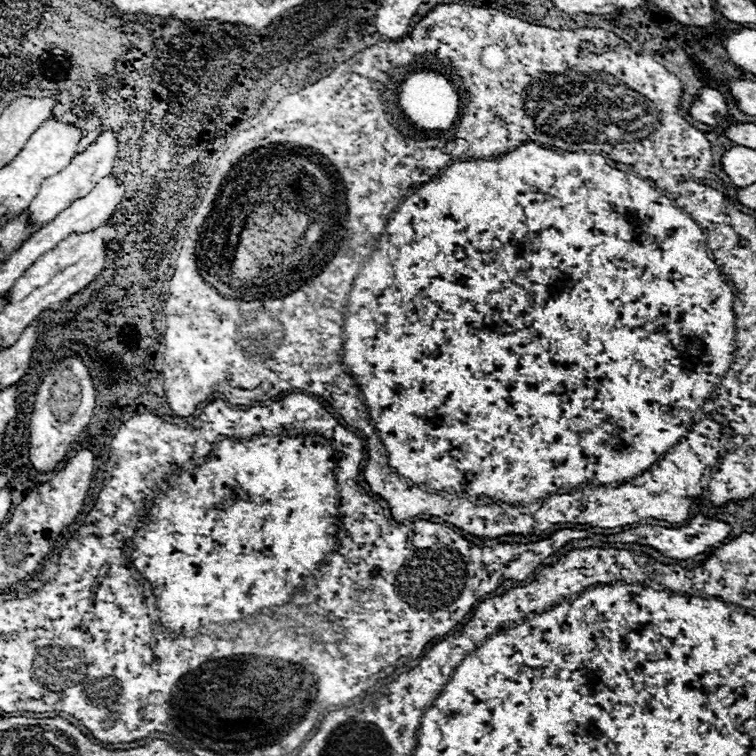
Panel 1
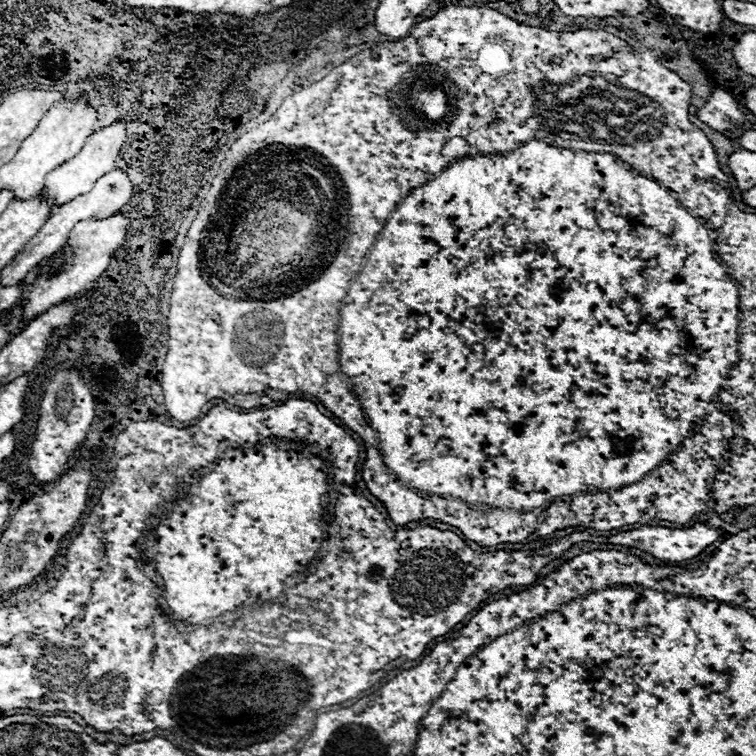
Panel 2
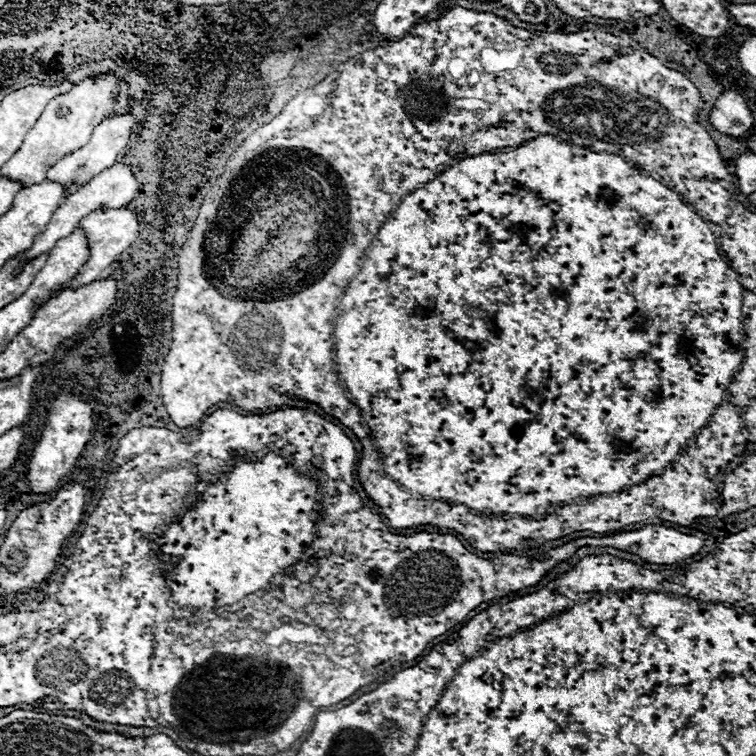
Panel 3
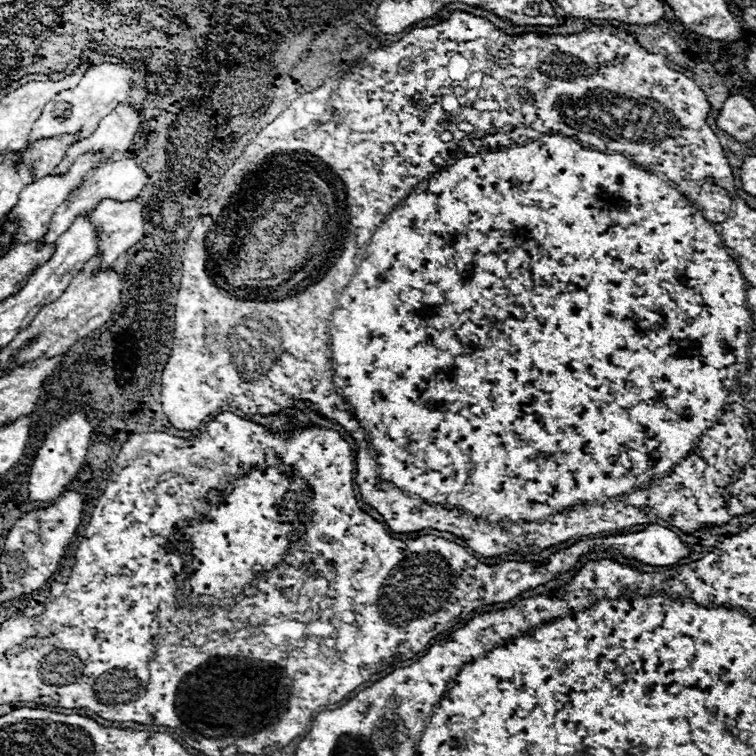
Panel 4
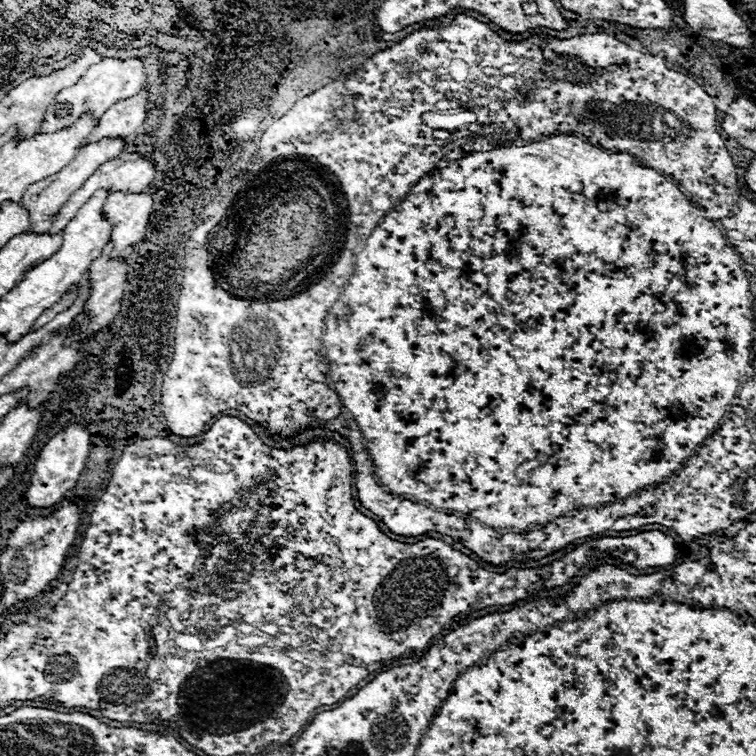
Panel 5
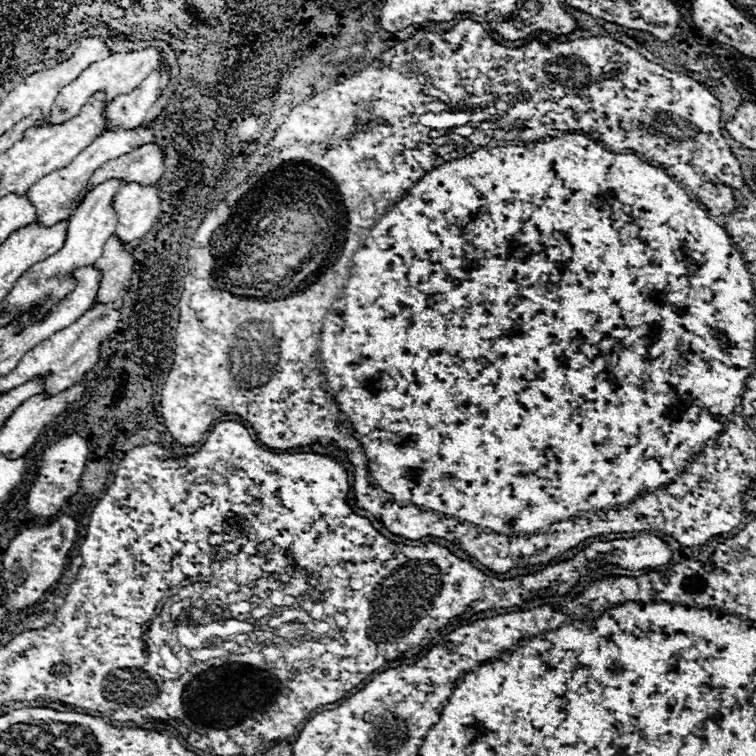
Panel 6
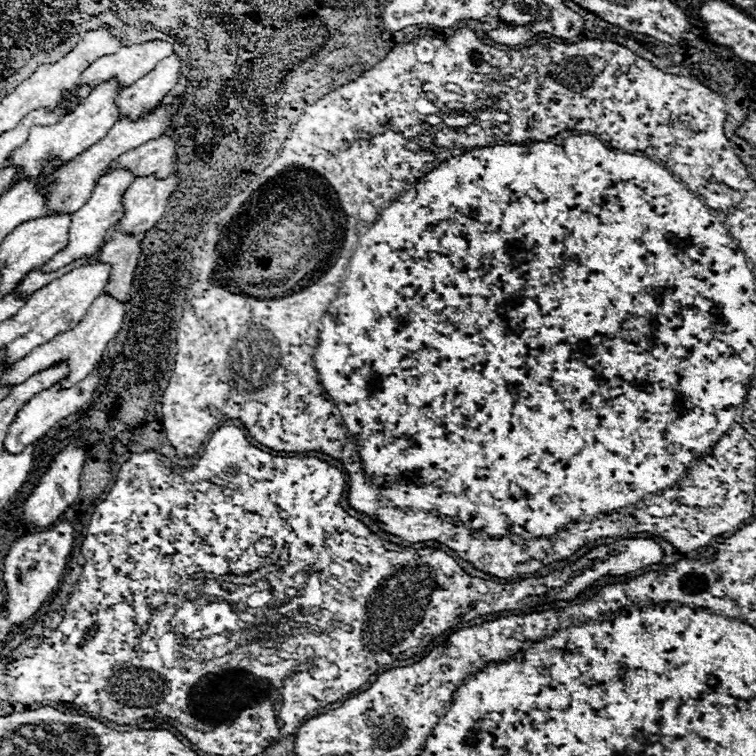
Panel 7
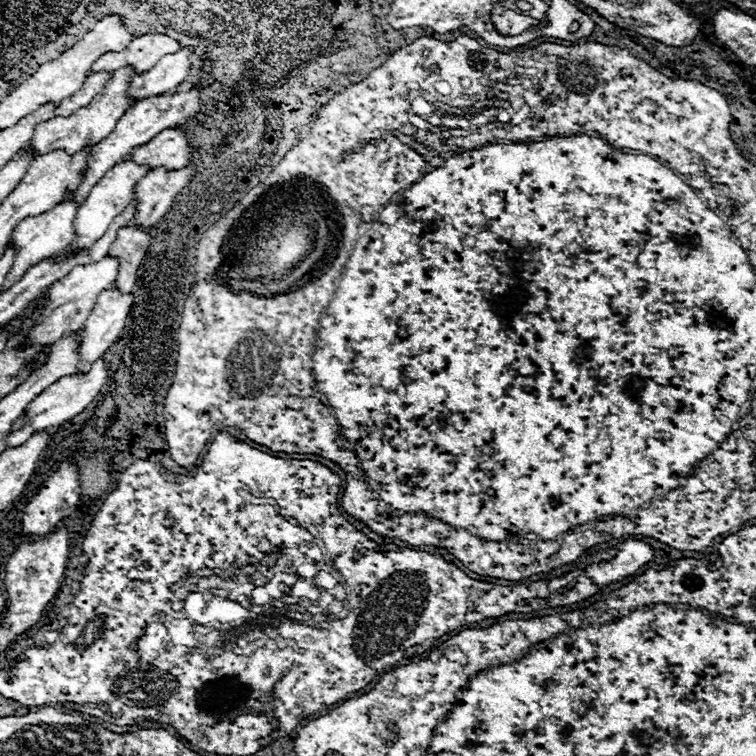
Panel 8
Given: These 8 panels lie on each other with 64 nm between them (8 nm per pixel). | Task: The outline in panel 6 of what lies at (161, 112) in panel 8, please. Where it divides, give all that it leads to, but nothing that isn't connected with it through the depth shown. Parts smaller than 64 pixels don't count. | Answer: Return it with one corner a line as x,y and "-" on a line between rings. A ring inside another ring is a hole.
138,126
138,128
130,128
130,130
124,130
124,128
114,128
114,130
108,130
104,132
98,140
94,140
94,144
90,144
90,148
82,150
66,168
62,170
56,170
56,172
50,172
46,174
42,180
38,180
34,186
30,186
28,190
28,196
30,200
36,204
38,208
38,222
42,224
56,224
58,220
66,220
68,216
72,216
76,212
78,206
74,206
76,198
84,192
84,188
88,186
92,174
108,160
112,158
118,158
146,142
154,142
154,130
152,128
144,128
144,126

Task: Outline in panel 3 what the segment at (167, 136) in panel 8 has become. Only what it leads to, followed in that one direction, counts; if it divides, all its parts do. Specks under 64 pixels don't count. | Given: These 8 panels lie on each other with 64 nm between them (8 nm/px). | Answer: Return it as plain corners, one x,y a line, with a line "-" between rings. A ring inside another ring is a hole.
116,162
114,166
110,166
110,168
106,168
106,170
102,170
100,174
96,174
86,186
82,186
82,188
78,188
74,194
70,194
70,196
66,196
66,200
62,202
62,206
54,212
54,216
50,218
50,222
48,222
48,226
46,226
46,232
42,232
40,236
36,236
36,240
34,240
34,244
26,250
26,258
34,258
34,256
38,256
38,254
42,254
42,252
50,252
52,248
54,248
54,244
62,238
62,236
68,236
74,228
76,228
76,224
84,218
84,216
88,216
90,212
94,212
98,206
102,206
102,204
108,204
108,206
124,206
124,204
128,204
130,200
134,200
134,196
140,192
140,182
136,180
136,176
134,176
134,172
132,172
132,168
128,166
128,164
122,164
122,162

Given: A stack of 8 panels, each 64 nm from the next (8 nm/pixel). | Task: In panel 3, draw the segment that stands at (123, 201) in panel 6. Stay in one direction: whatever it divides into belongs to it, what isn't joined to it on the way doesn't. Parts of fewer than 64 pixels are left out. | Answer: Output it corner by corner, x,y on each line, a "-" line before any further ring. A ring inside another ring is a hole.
130,206
108,208
108,210
106,208
98,208
92,214
84,216
80,220
80,226
84,226
86,236
90,240
90,260
80,268
80,272
74,276
74,280
70,284
66,284
66,288
88,284
88,282
100,278
102,270
106,270
118,258
118,254
122,254
126,248
130,248
132,242
140,236
140,222
138,222
136,212

